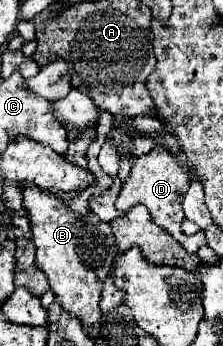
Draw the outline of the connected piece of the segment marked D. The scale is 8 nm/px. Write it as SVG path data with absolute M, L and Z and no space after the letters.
M155 144L151 148L149 154L145 156L139 156L135 162L133 162L133 168L131 168L131 174L129 178L123 182L123 188L119 192L119 198L115 202L117 210L119 212L129 212L131 206L135 204L145 204L153 216L153 222L159 224L161 228L165 228L167 232L171 232L171 236L175 236L175 240L179 240L179 244L187 250L187 252L197 252L199 246L207 244L205 236L185 236L181 232L181 222L183 222L183 210L181 210L181 200L187 192L191 184L191 176L189 172L171 156L171 152L161 146L161 144Z

